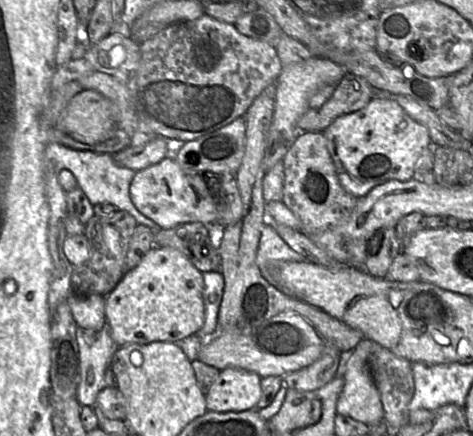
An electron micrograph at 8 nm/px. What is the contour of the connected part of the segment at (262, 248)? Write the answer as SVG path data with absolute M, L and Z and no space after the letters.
M266 219L256 256L257 265L265 279L266 266L272 261L301 262L304 258L283 240Z

